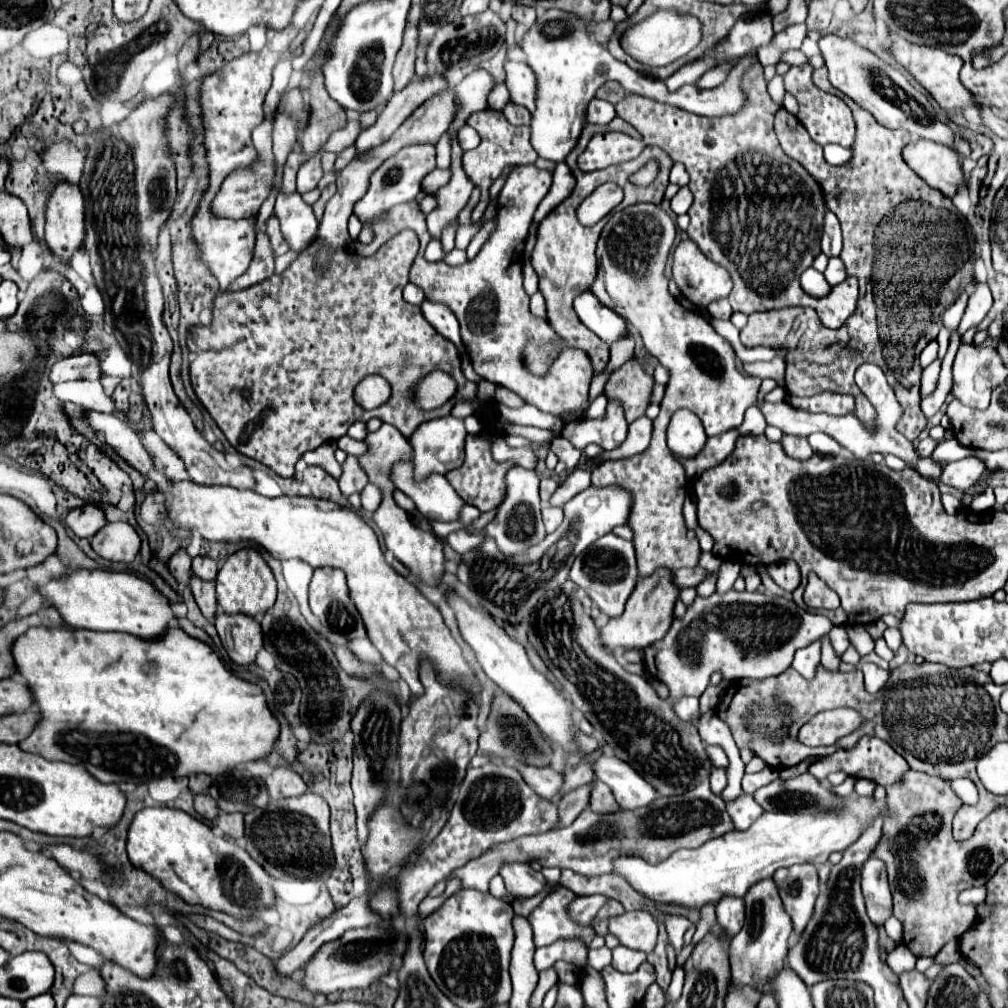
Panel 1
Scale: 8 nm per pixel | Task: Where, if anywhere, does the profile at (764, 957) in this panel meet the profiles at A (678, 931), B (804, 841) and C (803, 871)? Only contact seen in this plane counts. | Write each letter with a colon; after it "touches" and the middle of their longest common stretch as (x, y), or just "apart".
A: apart
B: touches (755, 884)
C: touches (783, 907)

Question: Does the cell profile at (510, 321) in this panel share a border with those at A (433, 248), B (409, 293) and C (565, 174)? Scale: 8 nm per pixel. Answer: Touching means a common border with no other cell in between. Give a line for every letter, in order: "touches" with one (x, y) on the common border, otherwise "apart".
A: touches (426, 257)
B: touches (420, 288)
C: touches (543, 198)

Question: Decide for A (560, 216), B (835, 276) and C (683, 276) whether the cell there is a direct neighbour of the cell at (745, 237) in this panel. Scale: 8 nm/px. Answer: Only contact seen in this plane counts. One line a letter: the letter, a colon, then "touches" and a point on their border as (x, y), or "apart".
A: touches (631, 125)
B: touches (840, 283)
C: touches (718, 264)

